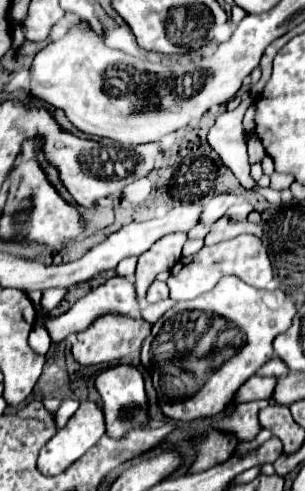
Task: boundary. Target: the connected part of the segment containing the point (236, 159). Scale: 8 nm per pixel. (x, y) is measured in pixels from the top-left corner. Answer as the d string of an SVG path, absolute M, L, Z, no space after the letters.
M241 101L241 105L233 111L225 111L219 115L219 129L217 121L207 133L209 147L221 157L223 165L227 165L240 184L250 190L256 182L250 175L249 157L247 157L247 143L243 139L243 117L249 103Z

